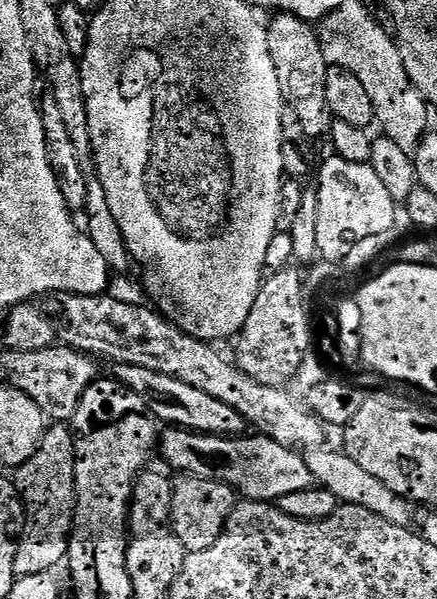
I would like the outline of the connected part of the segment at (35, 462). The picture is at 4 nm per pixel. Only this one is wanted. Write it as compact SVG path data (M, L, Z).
M63 423L52 424L44 432L43 442L37 452L17 469L23 504L31 501L31 509L51 509L51 513L35 513L35 529L31 529L31 537L27 537L27 545L23 545L23 557L31 553L31 561L35 561L35 565L19 565L19 569L23 569L23 577L54 570L54 565L58 561L60 564L67 556L67 542L73 528L73 510L77 500L75 496L76 438L67 428L68 426Z

